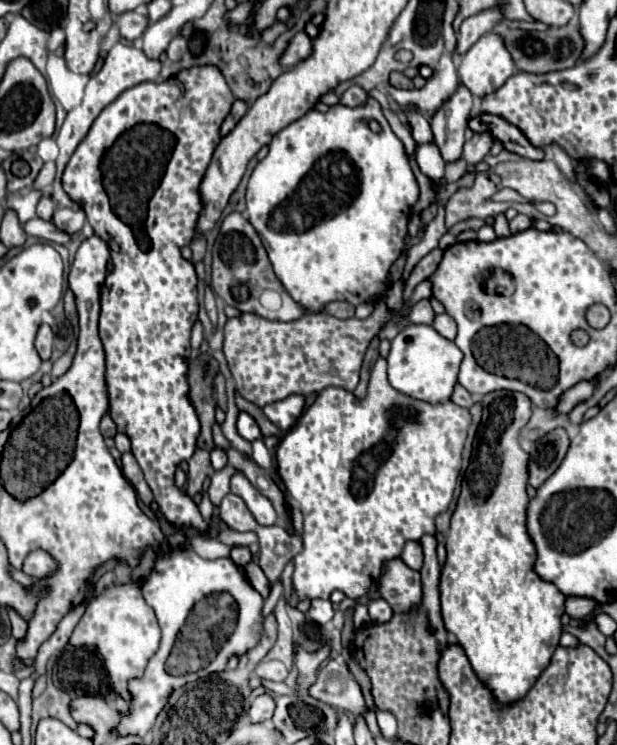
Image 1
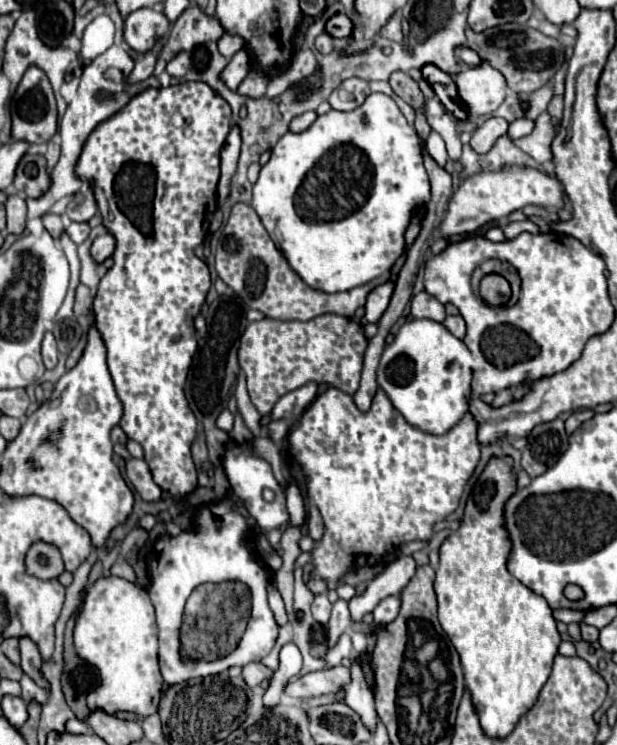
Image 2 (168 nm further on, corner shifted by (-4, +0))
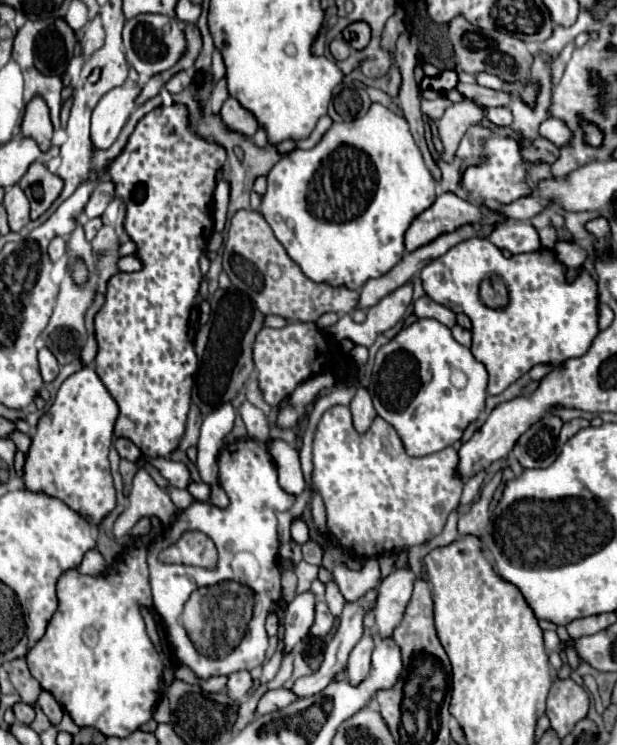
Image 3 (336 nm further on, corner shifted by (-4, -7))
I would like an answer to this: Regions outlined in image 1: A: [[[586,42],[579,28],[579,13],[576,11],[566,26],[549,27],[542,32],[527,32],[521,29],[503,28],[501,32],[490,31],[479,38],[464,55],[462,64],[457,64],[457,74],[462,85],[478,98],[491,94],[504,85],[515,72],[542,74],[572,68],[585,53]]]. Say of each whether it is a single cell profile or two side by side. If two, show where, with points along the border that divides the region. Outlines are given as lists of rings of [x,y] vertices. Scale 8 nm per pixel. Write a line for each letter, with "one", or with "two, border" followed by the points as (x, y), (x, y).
A: two, border (500, 32), (507, 50), (512, 55), (513, 63), (517, 70)

